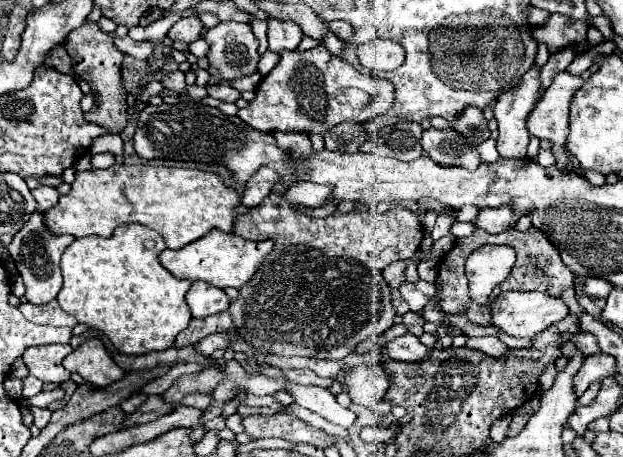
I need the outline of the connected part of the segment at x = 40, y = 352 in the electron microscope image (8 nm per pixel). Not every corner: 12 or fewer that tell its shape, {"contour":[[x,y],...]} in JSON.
{"contour":[[70,344],[28,348],[22,356],[30,374],[44,382],[66,382],[62,360]]}

